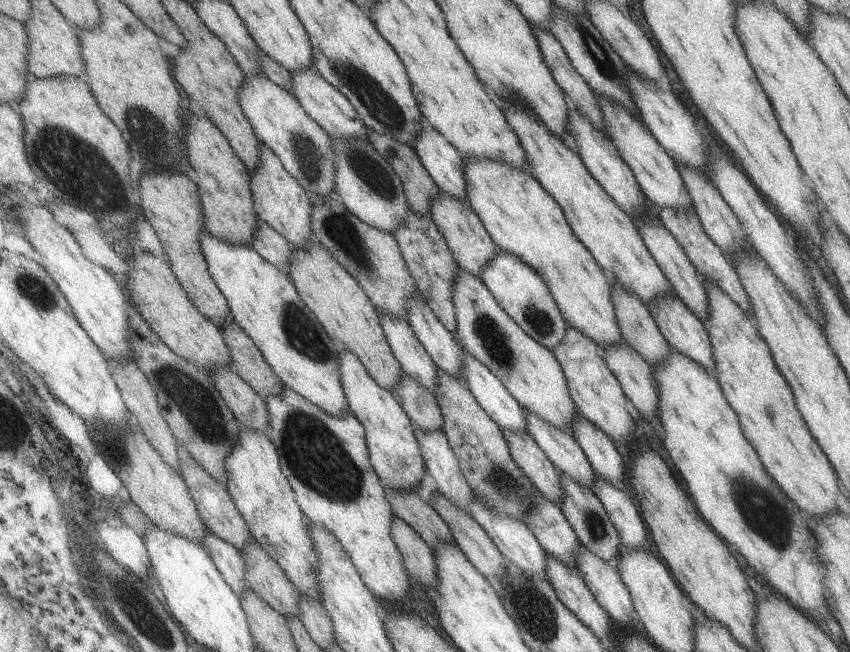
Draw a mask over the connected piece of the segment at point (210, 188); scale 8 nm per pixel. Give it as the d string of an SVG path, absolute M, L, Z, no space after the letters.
M192 115L184 128L187 161L196 173L195 183L203 214L203 228L229 243L250 245L257 227L248 168L236 156L228 139L206 116Z

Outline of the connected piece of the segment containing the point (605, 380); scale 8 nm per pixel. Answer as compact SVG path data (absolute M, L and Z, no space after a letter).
M567 325L561 341L551 350L560 363L567 387L574 401L577 414L588 419L594 426L602 429L614 442L633 446L632 439L635 423L626 410L626 395L621 384L616 380L612 371L603 359L601 346L577 328Z

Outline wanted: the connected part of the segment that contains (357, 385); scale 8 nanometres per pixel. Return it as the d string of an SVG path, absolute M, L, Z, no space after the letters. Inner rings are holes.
M340 349L337 359L347 408L364 427L369 459L383 487L399 491L417 490L424 475L425 464L415 428L402 405L398 404L392 391L381 387L368 374L366 367L353 352Z

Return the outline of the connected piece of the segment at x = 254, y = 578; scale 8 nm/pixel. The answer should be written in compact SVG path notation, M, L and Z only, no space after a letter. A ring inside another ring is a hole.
M256 540L249 541L239 553L243 558L246 586L286 618L297 616L298 594L280 565Z

